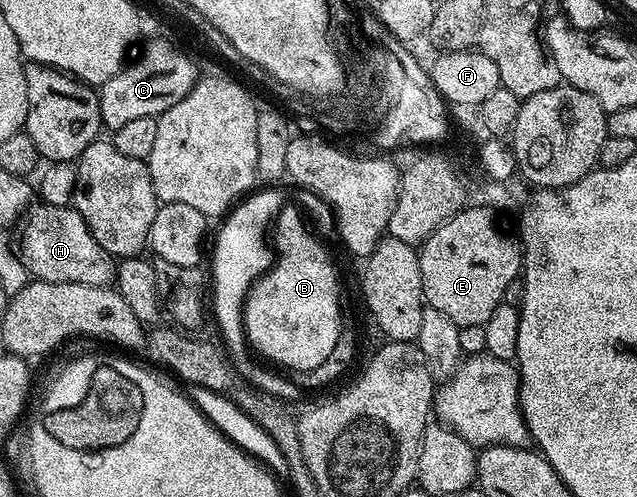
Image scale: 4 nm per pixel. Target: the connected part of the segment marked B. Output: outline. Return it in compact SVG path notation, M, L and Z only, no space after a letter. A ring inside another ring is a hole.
M290 205L279 211L276 226L272 231L272 243L276 248L276 258L269 271L250 289L244 304L246 341L266 359L271 359L279 368L287 372L301 373L316 369L336 349L336 341L344 330L342 307L338 304L338 271L326 252L326 247L306 228L302 215Z

